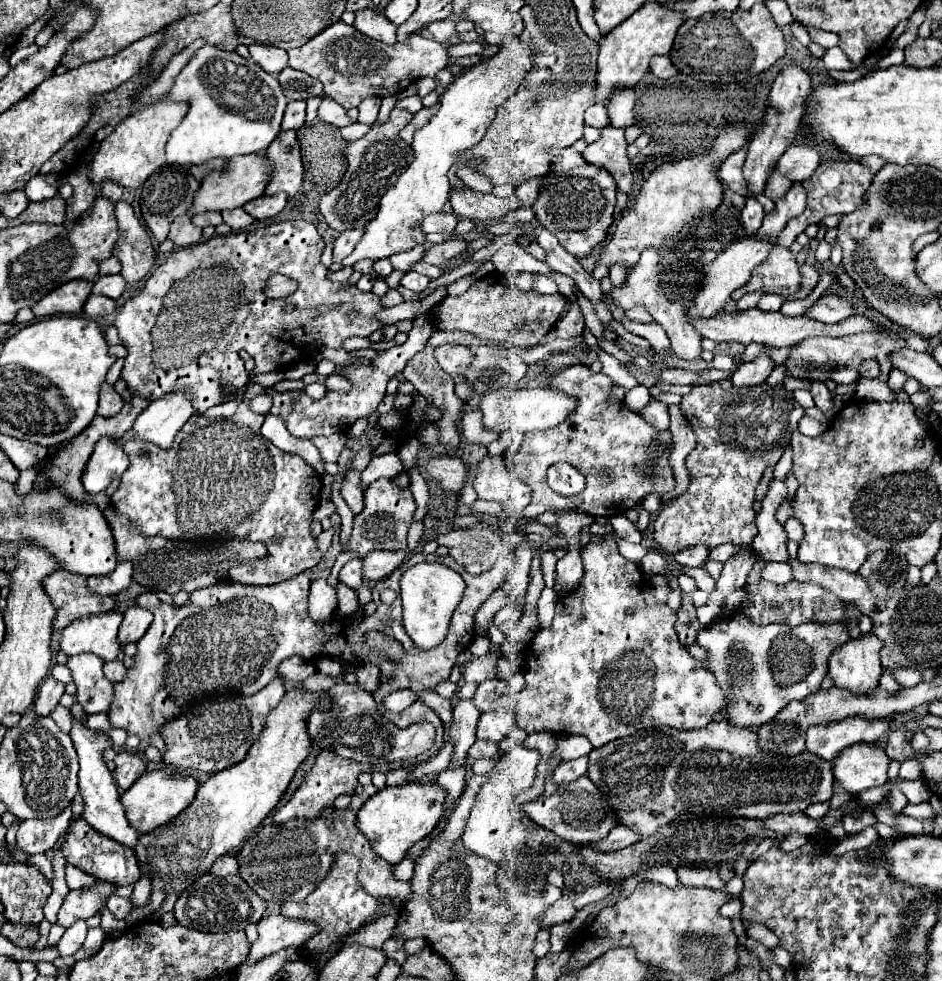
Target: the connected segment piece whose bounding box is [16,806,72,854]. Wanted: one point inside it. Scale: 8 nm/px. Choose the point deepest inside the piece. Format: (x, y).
(33, 836)

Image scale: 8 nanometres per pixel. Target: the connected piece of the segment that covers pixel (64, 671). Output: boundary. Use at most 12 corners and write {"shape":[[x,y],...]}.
{"shape":[[54,664],[51,675],[58,681],[68,684],[73,681],[66,666]]}

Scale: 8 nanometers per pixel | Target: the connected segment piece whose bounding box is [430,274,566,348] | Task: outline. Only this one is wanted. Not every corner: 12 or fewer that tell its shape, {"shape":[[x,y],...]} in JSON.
{"shape":[[486,276],[430,312],[442,330],[538,344],[560,320],[560,294]]}

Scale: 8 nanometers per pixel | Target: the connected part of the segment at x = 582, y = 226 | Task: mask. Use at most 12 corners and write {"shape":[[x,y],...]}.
{"shape":[[552,150],[536,220],[576,258],[606,238],[616,182]]}

